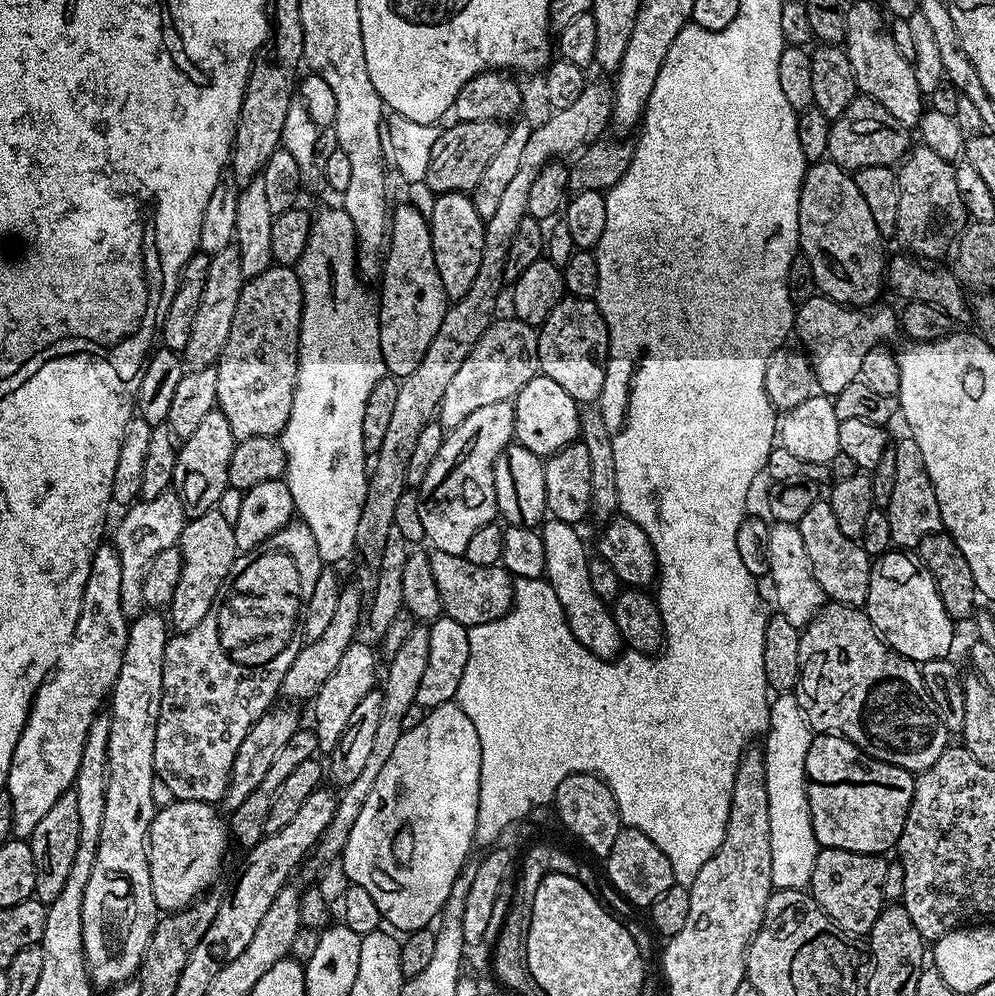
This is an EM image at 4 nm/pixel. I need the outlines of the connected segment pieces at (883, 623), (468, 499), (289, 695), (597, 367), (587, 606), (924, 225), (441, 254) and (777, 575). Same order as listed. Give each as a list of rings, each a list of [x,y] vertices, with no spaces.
[[[889,550],[872,560],[866,611],[884,643],[908,660],[943,660],[951,653],[954,622],[942,606],[930,570],[911,551]]]
[[[512,400],[474,410],[462,426],[445,435],[442,450],[438,450],[438,458],[434,458],[418,489],[418,518],[422,518],[424,540],[432,543],[435,551],[463,556],[471,536],[497,519],[494,466],[515,435]]]
[[[348,586],[341,587],[338,607],[334,609],[334,618],[326,625],[326,631],[318,639],[305,643],[301,647],[294,662],[290,662],[290,670],[286,670],[286,674],[282,678],[279,695],[288,699],[285,701],[307,700],[308,702],[319,694],[323,684],[337,669],[342,654],[346,654],[348,647],[357,639],[356,626],[359,622],[361,625],[362,613],[365,608],[365,597],[364,600],[360,597],[358,589],[348,588]]]
[[[565,295],[558,306],[550,310],[550,314],[538,328],[538,362],[540,372],[554,378],[554,382],[558,382],[558,386],[562,386],[562,390],[566,390],[566,394],[570,394],[577,405],[592,406],[599,401],[608,365],[608,327],[595,299],[579,300],[577,296]]]
[[[545,519],[539,529],[542,546],[546,546],[546,570],[544,576],[562,603],[564,613],[574,638],[600,659],[615,659],[622,650],[623,640],[614,622],[609,605],[595,594],[590,581],[590,553],[580,537],[581,529],[561,520]]]
[[[917,143],[898,168],[898,218],[896,236],[905,253],[924,262],[936,262],[944,251],[955,245],[966,227],[962,194],[958,194],[953,161],[940,158],[924,143]]]
[[[441,192],[435,197],[432,212],[428,216],[428,227],[432,230],[434,266],[438,266],[438,278],[442,278],[444,293],[455,302],[470,290],[478,265],[482,263],[484,249],[484,225],[486,221],[474,210],[471,195],[466,192]]]
[[[773,523],[768,529],[768,570],[772,588],[776,591],[776,608],[779,615],[785,616],[795,628],[805,629],[826,603],[822,586],[814,578],[810,566],[810,554],[802,543],[802,534],[794,524]]]

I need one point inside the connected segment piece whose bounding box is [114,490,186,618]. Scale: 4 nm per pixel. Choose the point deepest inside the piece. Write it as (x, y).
(150, 526)

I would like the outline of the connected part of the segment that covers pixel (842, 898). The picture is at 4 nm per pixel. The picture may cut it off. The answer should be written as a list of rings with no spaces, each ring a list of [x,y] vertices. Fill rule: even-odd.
[[[820,848],[816,853],[810,894],[815,898],[817,906],[833,922],[853,937],[871,933],[881,908],[885,907],[886,897],[882,894],[882,882],[886,878],[889,861],[884,859],[880,854],[837,848]]]

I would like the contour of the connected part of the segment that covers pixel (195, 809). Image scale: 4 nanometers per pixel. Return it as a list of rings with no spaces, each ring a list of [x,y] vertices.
[[[176,800],[172,804],[167,804],[164,808],[159,809],[155,818],[152,820],[152,825],[148,831],[148,839],[146,841],[148,846],[148,865],[150,866],[150,886],[154,890],[154,902],[156,903],[157,909],[161,913],[171,914],[179,912],[182,908],[187,908],[189,904],[195,902],[198,899],[198,894],[203,894],[213,887],[212,884],[216,880],[216,875],[220,872],[220,867],[224,864],[224,855],[228,852],[228,844],[230,845],[230,828],[227,823],[224,824],[216,817],[217,809],[211,804],[206,802],[194,802],[193,800]]]

